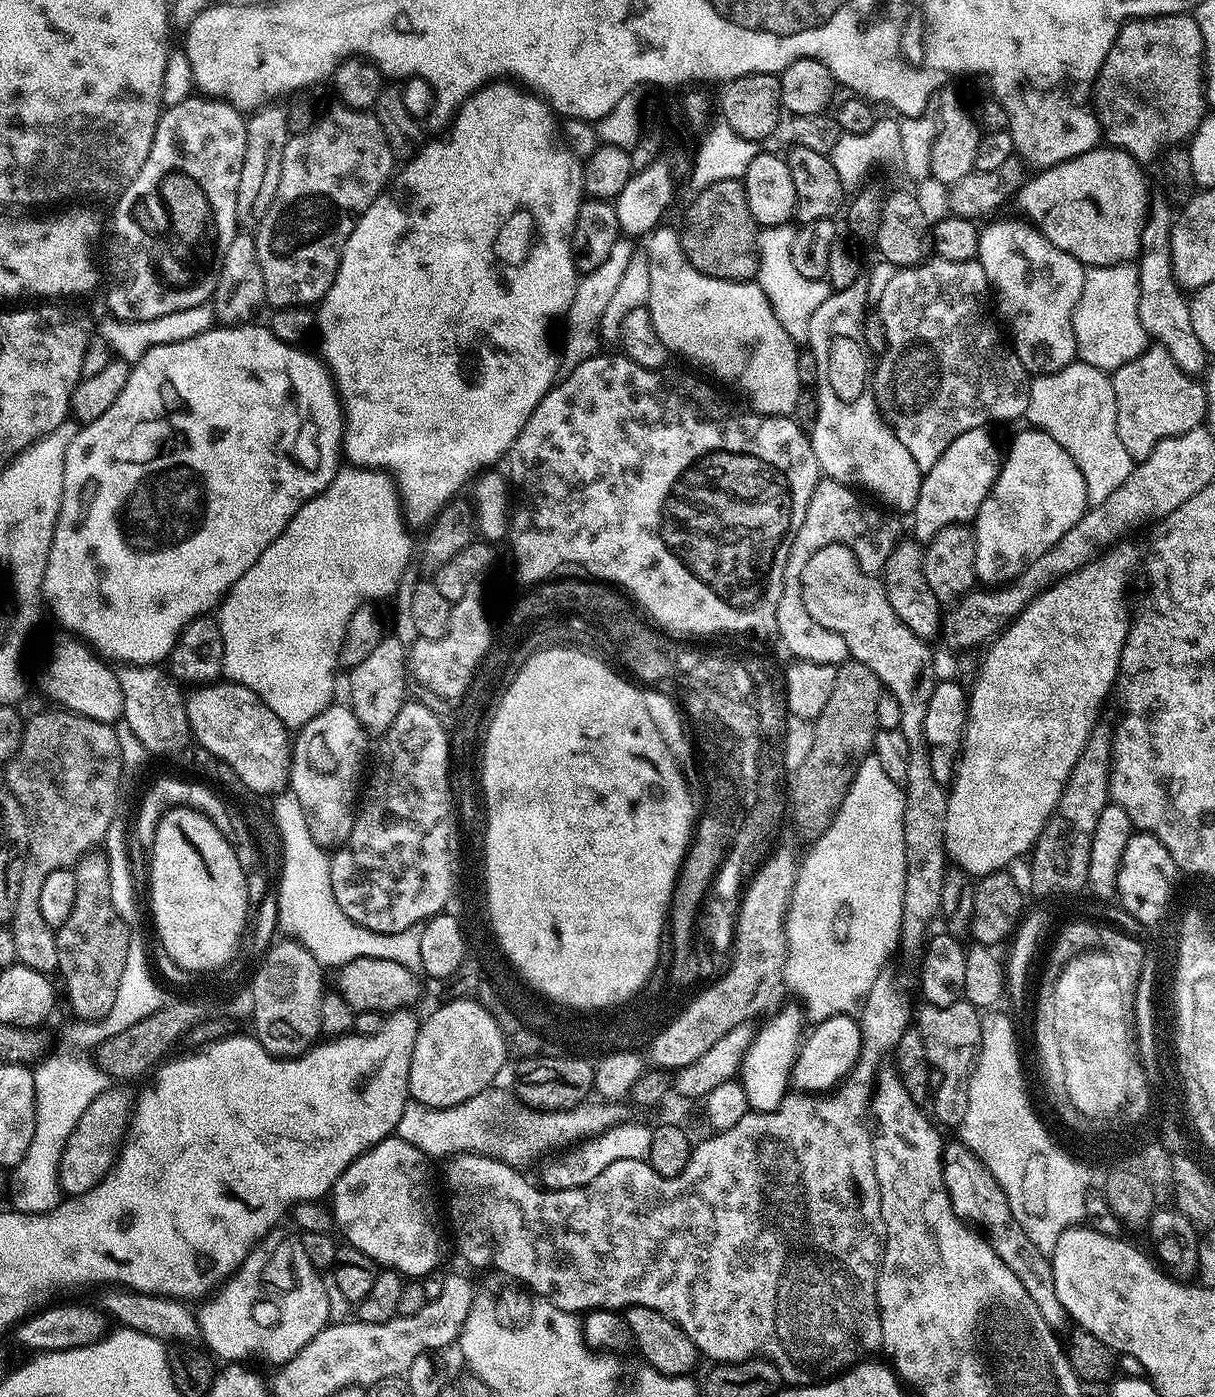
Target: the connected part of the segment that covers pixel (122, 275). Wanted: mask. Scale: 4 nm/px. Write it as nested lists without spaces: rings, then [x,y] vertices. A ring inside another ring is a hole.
[[[193,94],[188,100],[177,105],[165,107],[160,113],[160,121],[154,130],[154,142],[150,146],[150,154],[146,162],[142,162],[142,170],[120,193],[115,201],[116,209],[112,212],[112,237],[108,240],[108,308],[118,320],[153,320],[166,314],[174,314],[178,310],[190,310],[190,306],[198,306],[211,301],[216,293],[218,278],[222,274],[222,262],[226,258],[226,249],[234,242],[238,231],[236,219],[236,203],[238,202],[238,178],[242,178],[242,162],[246,158],[246,120],[241,109],[235,108],[227,100],[205,98]]]

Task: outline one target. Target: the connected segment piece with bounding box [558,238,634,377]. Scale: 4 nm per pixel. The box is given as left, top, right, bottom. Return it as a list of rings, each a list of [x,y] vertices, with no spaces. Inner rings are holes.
[[[622,238],[618,242],[614,242],[614,247],[610,249],[610,255],[606,257],[606,262],[602,262],[602,266],[598,266],[594,270],[583,273],[577,279],[574,302],[568,304],[568,311],[562,320],[562,323],[564,323],[564,353],[561,356],[559,353],[558,356],[558,372],[561,377],[569,376],[582,362],[586,362],[591,356],[595,356],[601,351],[602,336],[597,329],[600,328],[602,314],[606,314],[606,305],[610,302],[610,294],[614,294],[614,290],[618,290],[618,282],[622,282],[622,274],[626,274],[626,266],[630,266],[630,258],[634,251],[634,245],[632,244],[633,241],[628,238]]]

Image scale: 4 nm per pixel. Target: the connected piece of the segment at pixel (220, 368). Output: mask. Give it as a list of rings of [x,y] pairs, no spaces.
[[[213,326],[207,334],[186,338],[183,344],[154,346],[131,365],[132,373],[122,386],[120,399],[102,418],[83,425],[66,450],[62,506],[48,559],[46,604],[62,627],[69,628],[69,633],[87,642],[101,657],[121,660],[124,666],[156,666],[167,661],[180,631],[194,616],[209,615],[294,514],[337,474],[336,452],[338,456],[338,446],[344,442],[344,409],[339,407],[332,373],[319,355],[290,350],[289,344],[273,336],[267,326],[252,327]]]

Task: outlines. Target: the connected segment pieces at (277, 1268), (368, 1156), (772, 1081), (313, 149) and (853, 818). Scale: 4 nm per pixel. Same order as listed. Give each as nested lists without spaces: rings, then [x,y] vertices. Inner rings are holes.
[[[273,1230],[248,1253],[239,1269],[221,1283],[211,1298],[198,1308],[200,1335],[207,1351],[224,1362],[252,1362],[265,1360],[271,1366],[279,1366],[293,1360],[321,1330],[328,1327],[326,1290],[321,1273],[310,1266],[306,1250],[302,1250],[299,1235]]]
[[[385,1142],[369,1147],[368,1151],[360,1153],[360,1157],[353,1160],[352,1167],[347,1168],[344,1175],[336,1177],[336,1184],[332,1188],[331,1197],[336,1197],[336,1208],[331,1209],[332,1219],[335,1227],[340,1228],[340,1232],[345,1236],[345,1241],[350,1242],[351,1247],[360,1248],[362,1254],[373,1257],[380,1266],[390,1266],[391,1271],[399,1272],[401,1276],[405,1278],[420,1278],[425,1273],[434,1271],[441,1267],[440,1263],[440,1232],[432,1225],[432,1208],[428,1205],[428,1188],[424,1185],[424,1163],[426,1163],[426,1157],[423,1152],[416,1151],[414,1146],[403,1142]]]
[[[799,1003],[788,1004],[776,1012],[752,1037],[752,1045],[744,1053],[738,1081],[745,1090],[749,1109],[758,1112],[774,1112],[790,1091],[792,1067],[800,1045],[806,1035],[806,1016]]]
[[[335,107],[330,109],[325,116],[323,113],[308,131],[289,135],[288,145],[282,154],[282,178],[278,178],[278,194],[274,194],[274,202],[270,202],[270,210],[266,210],[264,217],[258,221],[257,228],[260,229],[255,229],[254,232],[256,245],[258,246],[258,262],[262,266],[262,282],[266,282],[266,294],[264,298],[269,305],[272,304],[271,307],[273,309],[312,306],[327,297],[330,286],[336,281],[338,266],[344,256],[346,242],[350,238],[354,226],[358,223],[360,215],[379,198],[385,188],[389,187],[394,175],[394,167],[392,168],[392,164],[394,165],[392,147],[375,114],[359,108]]]
[[[869,754],[858,766],[855,778],[848,787],[846,798],[840,803],[832,821],[827,828],[815,837],[816,845],[809,850],[808,856],[812,864],[801,863],[796,875],[796,886],[792,895],[792,902],[788,907],[788,922],[786,924],[786,938],[788,939],[788,961],[784,971],[784,984],[792,992],[801,996],[803,1007],[809,1021],[819,1022],[831,1016],[852,1016],[861,1011],[865,998],[870,994],[870,986],[874,986],[874,978],[889,963],[895,948],[901,947],[900,927],[902,926],[902,894],[906,886],[906,850],[904,849],[904,790],[899,784],[895,784],[882,770],[878,758]],[[824,880],[828,880],[829,888],[824,888]]]

